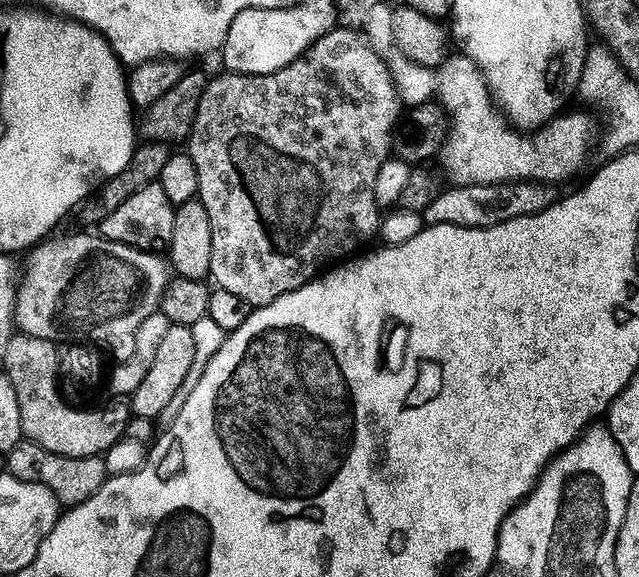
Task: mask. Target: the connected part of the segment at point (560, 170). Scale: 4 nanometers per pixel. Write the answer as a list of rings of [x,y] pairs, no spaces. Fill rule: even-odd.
[[[453,52],[440,64],[439,69],[435,70],[435,74],[435,96],[448,113],[450,122],[448,137],[439,151],[438,162],[440,161],[445,175],[449,177],[447,180],[451,184],[503,185],[509,181],[530,180],[557,183],[556,181],[568,181],[583,171],[584,164],[588,161],[588,152],[594,149],[594,142],[598,137],[598,125],[596,129],[590,114],[564,111],[559,117],[554,117],[545,125],[540,126],[538,131],[525,135],[521,130],[513,127],[508,118],[494,104],[484,73],[474,61],[469,59],[467,53]]]

